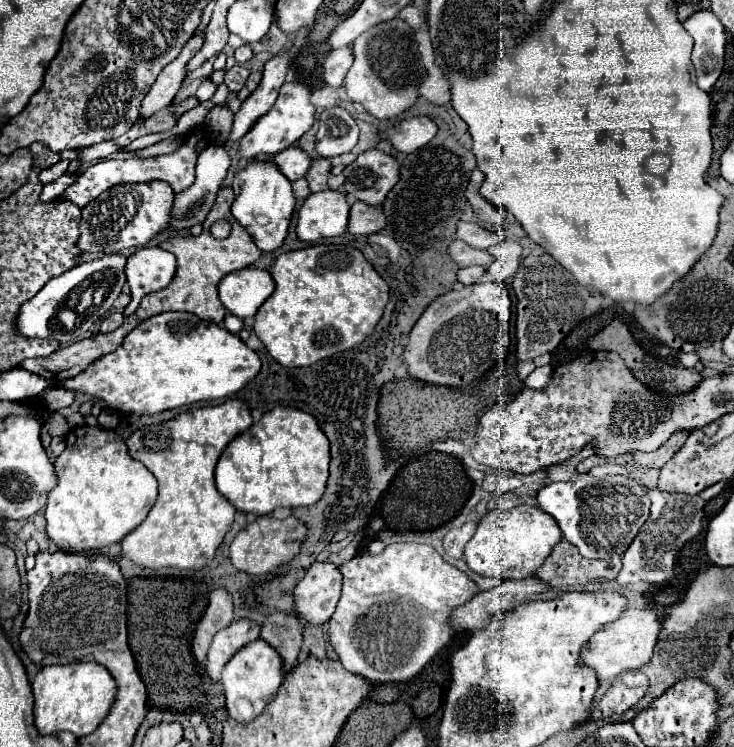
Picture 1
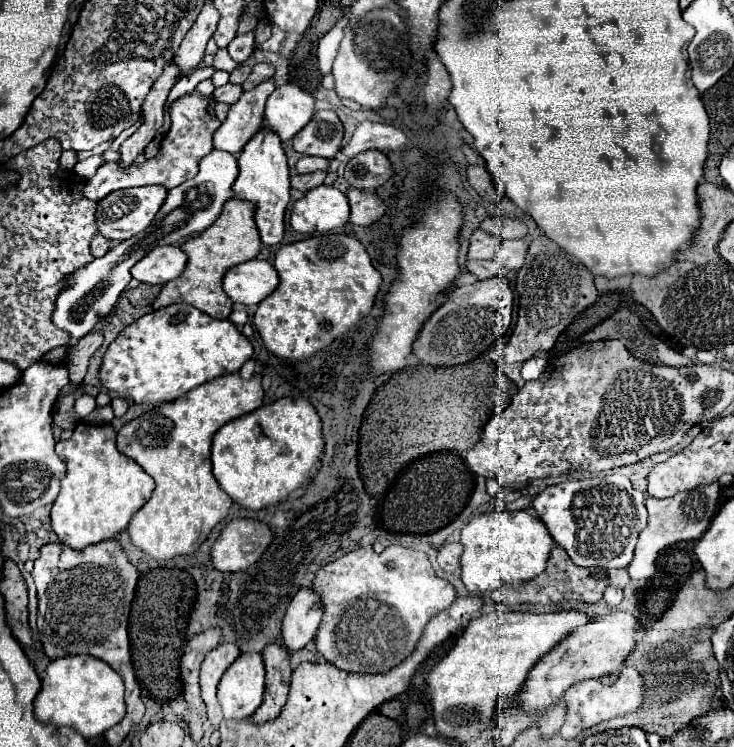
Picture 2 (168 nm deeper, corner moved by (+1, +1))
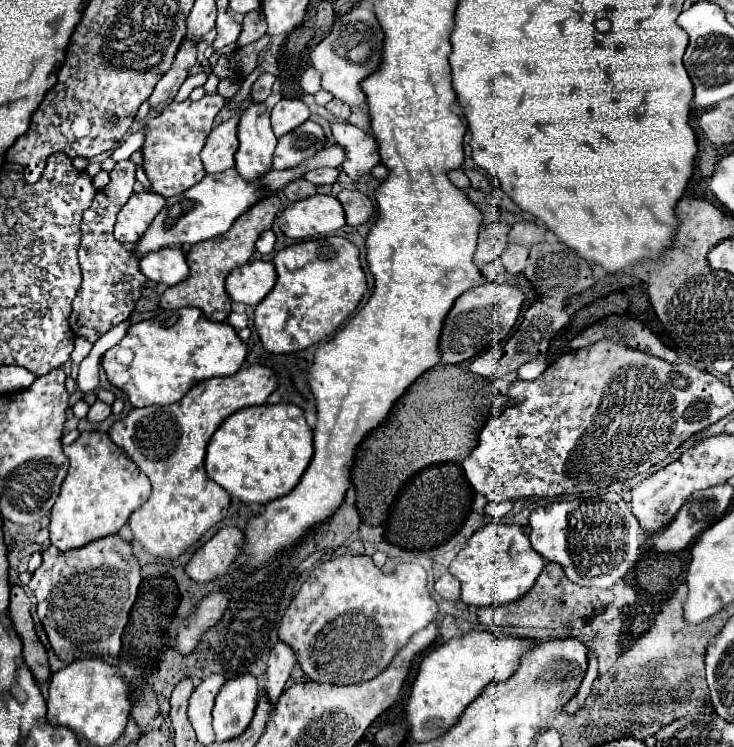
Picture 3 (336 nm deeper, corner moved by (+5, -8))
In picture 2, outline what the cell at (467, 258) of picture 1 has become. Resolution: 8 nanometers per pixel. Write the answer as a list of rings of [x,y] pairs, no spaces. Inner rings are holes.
[[[475,230],[471,236],[471,246],[469,246],[469,258],[473,260],[485,260],[485,258],[495,258],[495,246],[499,248],[499,238],[495,244],[495,236],[485,232],[485,230]]]

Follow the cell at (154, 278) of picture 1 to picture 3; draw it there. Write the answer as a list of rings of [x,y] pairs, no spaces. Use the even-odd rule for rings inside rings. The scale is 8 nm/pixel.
[[[161,249],[157,253],[149,253],[147,257],[141,259],[139,263],[141,273],[153,281],[153,283],[163,283],[163,285],[175,285],[187,279],[189,267],[185,263],[185,255],[181,249]]]

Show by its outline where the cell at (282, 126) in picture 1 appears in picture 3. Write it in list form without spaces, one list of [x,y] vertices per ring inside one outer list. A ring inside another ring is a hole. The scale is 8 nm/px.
[[[281,99],[271,109],[271,125],[277,137],[293,131],[309,119],[309,107],[301,99]]]

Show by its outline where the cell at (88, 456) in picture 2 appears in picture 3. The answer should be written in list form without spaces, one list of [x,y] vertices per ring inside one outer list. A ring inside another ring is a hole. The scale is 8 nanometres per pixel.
[[[83,431],[75,443],[63,447],[63,453],[69,457],[69,473],[61,485],[59,497],[51,509],[51,543],[59,551],[69,551],[69,549],[79,549],[95,539],[115,535],[119,529],[129,521],[129,515],[139,509],[151,495],[151,485],[149,479],[137,469],[137,465],[109,439],[107,433],[101,431]]]

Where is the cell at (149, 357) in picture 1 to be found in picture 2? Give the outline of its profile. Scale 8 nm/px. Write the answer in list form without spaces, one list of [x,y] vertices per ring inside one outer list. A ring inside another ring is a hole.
[[[187,304],[153,310],[129,324],[107,348],[101,364],[101,384],[133,402],[171,402],[207,380],[237,372],[253,354],[251,342],[231,320],[217,320]]]

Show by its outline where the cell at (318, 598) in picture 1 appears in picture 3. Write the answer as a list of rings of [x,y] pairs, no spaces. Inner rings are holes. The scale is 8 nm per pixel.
[[[279,641],[273,651],[271,657],[267,661],[267,683],[265,683],[265,691],[271,699],[271,703],[275,703],[291,675],[291,669],[295,667],[295,651],[291,649],[291,645]]]

